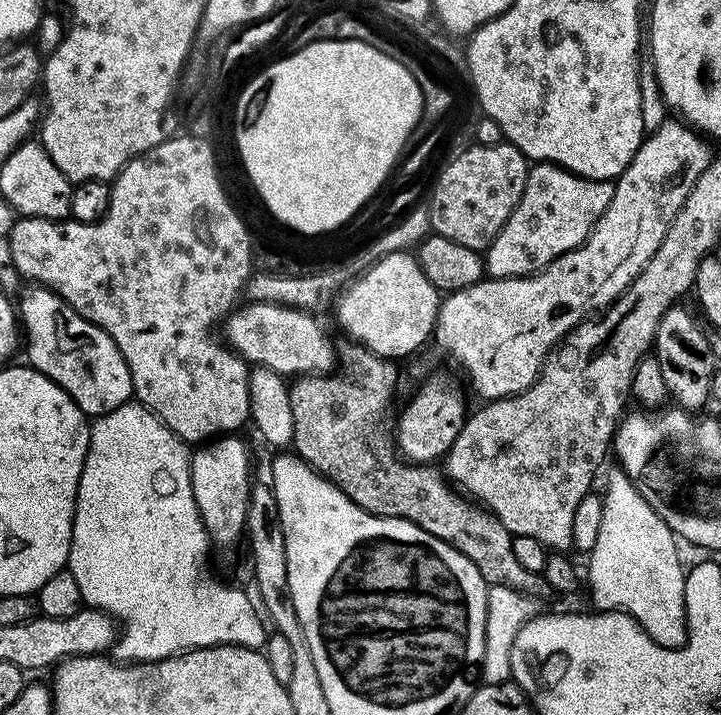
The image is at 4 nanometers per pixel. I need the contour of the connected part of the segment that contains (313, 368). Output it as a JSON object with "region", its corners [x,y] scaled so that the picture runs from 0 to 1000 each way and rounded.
{"region":[[[344,422],[329,429],[311,449],[308,470],[315,485],[329,492],[345,510],[373,515],[395,529],[455,523],[467,508],[469,492],[463,481],[460,487],[448,456],[438,448],[442,446],[434,438],[420,436],[417,431]]]}

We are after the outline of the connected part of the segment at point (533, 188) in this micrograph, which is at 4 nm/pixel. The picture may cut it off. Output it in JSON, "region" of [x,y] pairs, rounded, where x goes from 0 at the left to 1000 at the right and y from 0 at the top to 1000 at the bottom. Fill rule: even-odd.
{"region":[[[739,228],[732,236],[730,266],[724,266],[718,288],[713,288],[707,305],[702,305],[696,322],[670,354],[673,382],[685,392],[703,386],[738,386],[779,355],[795,352],[814,336],[840,288],[846,288],[846,277],[852,277],[853,264],[854,259],[847,252],[814,252],[791,238],[775,235],[773,229]]]}

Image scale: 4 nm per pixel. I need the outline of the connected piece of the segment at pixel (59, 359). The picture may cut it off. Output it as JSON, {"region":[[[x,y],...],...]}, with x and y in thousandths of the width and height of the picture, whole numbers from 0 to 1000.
{"region":[[[60,400],[40,401],[40,408],[25,420],[25,442],[31,459],[39,463],[39,503],[37,508],[60,526],[67,526],[123,585],[146,582],[153,573],[179,564],[184,558],[183,530],[178,508],[169,501],[164,484],[136,456],[130,456],[119,445],[110,442],[86,415],[78,414]]]}

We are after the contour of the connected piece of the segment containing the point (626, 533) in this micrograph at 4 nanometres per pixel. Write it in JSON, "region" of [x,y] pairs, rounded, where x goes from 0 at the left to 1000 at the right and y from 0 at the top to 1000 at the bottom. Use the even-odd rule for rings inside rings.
{"region":[[[853,657],[843,666],[843,684],[835,688],[838,706],[835,708],[835,737],[829,741],[829,758],[824,758],[824,769],[814,779],[816,783],[816,811],[813,806],[813,817],[821,821],[821,839],[828,845],[825,849],[832,856],[867,856],[871,863],[881,867],[890,876],[890,881],[896,887],[902,887],[902,892],[907,898],[913,898],[913,903],[920,906],[943,906],[954,895],[954,867],[949,862],[949,807],[951,804],[950,790],[943,790],[943,778],[938,773],[939,751],[935,748],[932,738],[924,736],[924,730],[910,717],[902,708],[902,702],[896,702],[896,697],[890,697],[890,691],[885,691],[885,685],[877,677],[877,671],[863,657]]]}

